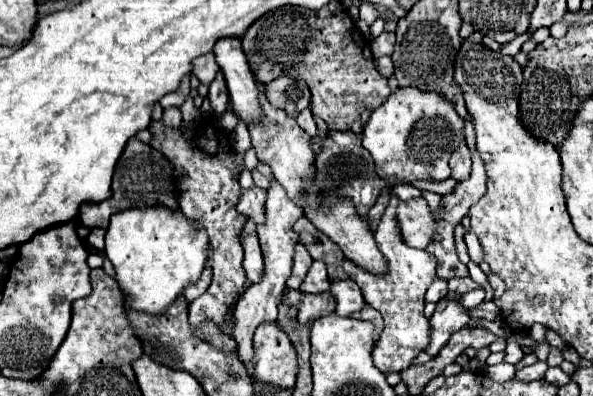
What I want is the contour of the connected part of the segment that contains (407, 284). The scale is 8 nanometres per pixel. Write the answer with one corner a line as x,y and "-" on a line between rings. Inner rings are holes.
396,196
390,198
390,204
376,230
376,244
388,260
388,274
374,276
354,266
352,262
344,260
344,270
346,274
350,274
350,280
360,286
364,302
376,308
384,318
384,332
380,334
372,350
374,364
384,374
392,374
392,372
400,374
404,368
412,366
412,360
428,346
428,318
424,318
424,294
428,286
436,280
436,258
426,250
416,250
406,246
400,236
396,224
398,202
400,200

